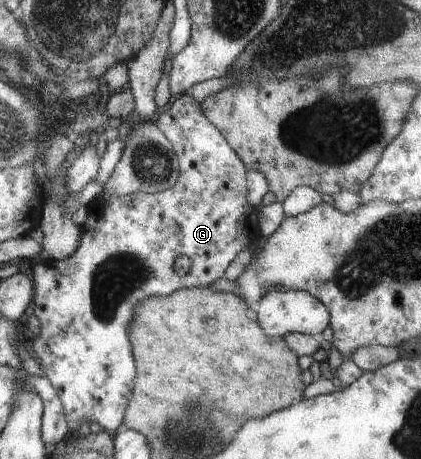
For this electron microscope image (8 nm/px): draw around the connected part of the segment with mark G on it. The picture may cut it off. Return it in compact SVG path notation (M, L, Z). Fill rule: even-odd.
M189 92L172 98L170 102L170 107L160 113L155 123L162 135L168 139L179 161L179 175L176 184L173 184L169 189L152 194L135 192L120 197L100 197L90 206L87 219L81 225L83 230L80 243L72 255L62 260L39 261L37 264L31 265L33 271L33 302L29 313L38 318L40 333L38 336L31 337L29 353L37 362L42 376L56 387L57 394L60 395L62 411L64 411L66 425L69 429L68 436L76 434L78 427L83 423L89 423L89 425L90 423L97 423L105 432L111 434L114 434L120 428L124 420L126 405L129 404L129 398L132 396L133 386L137 380L132 343L129 341L129 333L132 331L137 305L141 304L146 297L170 296L170 293L177 292L178 289L209 286L223 277L229 263L244 247L252 248L261 237L257 208L249 203L248 187L245 185L245 174L248 171L245 169L244 163L234 153L220 131L205 117L201 106L194 101ZM180 255L186 256L191 261L189 270L184 277L177 275L174 271L174 260Z

